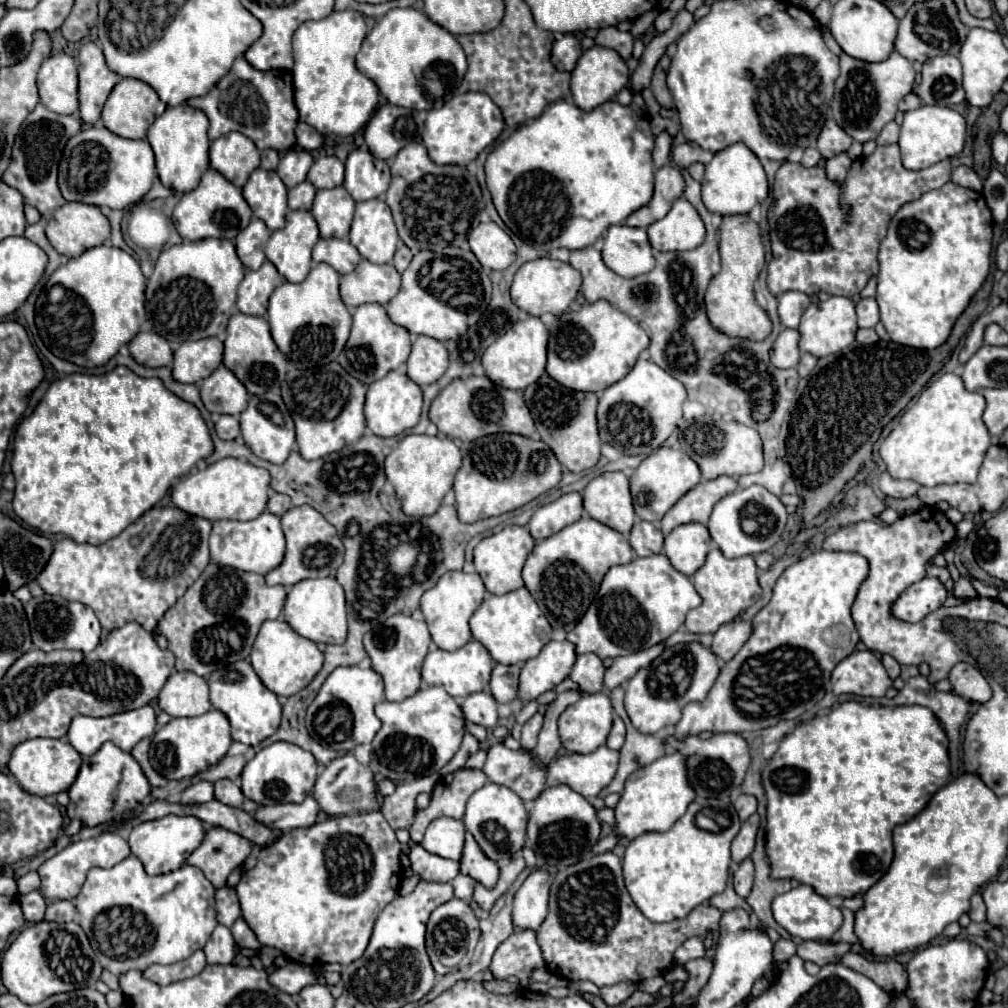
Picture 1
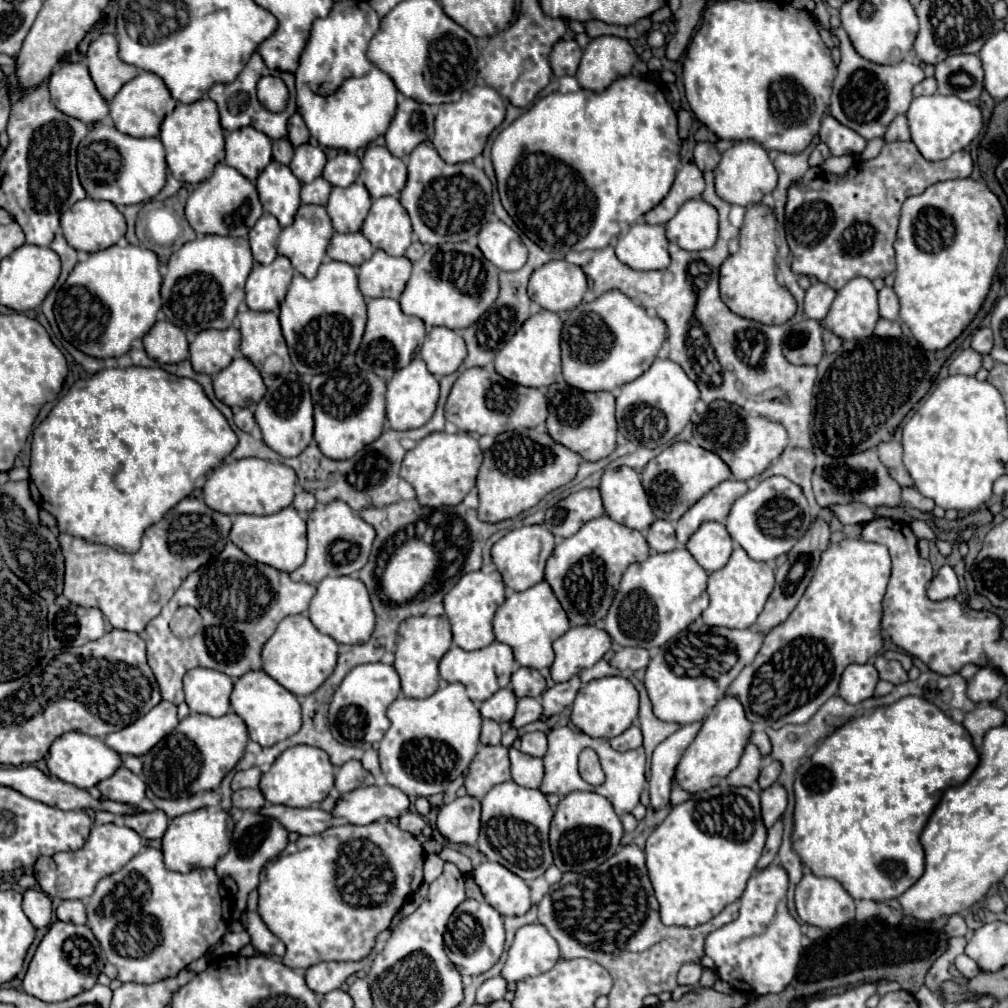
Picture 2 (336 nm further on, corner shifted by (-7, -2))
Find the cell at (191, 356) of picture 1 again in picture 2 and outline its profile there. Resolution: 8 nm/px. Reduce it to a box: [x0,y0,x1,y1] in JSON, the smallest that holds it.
[190,330,240,376]

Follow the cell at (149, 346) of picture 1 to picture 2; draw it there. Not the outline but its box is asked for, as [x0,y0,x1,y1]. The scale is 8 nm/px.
[144,320,188,364]

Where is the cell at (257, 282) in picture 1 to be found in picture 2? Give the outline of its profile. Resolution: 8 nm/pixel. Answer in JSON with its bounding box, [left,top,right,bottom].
[246,256,294,312]

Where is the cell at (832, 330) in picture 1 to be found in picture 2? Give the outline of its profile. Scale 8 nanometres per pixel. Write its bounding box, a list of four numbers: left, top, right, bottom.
[824,278,878,340]

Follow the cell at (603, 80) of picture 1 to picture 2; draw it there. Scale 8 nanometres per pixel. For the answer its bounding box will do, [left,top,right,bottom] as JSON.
[576,36,638,92]

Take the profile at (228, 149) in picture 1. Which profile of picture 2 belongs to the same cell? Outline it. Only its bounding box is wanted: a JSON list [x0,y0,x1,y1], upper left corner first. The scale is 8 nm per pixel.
[226,128,272,182]

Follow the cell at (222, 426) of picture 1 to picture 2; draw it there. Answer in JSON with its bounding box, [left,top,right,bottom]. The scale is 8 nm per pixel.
[234,408,256,432]

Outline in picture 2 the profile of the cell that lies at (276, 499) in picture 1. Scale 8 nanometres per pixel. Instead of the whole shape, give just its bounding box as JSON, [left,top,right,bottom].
[292,490,316,516]

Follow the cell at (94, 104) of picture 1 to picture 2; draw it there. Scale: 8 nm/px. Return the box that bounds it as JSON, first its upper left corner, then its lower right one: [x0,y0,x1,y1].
[88,34,138,102]

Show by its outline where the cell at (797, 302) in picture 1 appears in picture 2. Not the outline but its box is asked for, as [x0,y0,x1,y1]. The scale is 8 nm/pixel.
[804,282,836,320]

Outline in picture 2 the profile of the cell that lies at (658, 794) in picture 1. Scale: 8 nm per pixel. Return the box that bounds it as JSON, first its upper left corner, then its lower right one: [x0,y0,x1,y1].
[676,696,752,794]

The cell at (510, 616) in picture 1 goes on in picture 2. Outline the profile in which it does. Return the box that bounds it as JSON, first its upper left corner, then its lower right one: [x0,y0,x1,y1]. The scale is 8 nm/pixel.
[494,582,570,670]

